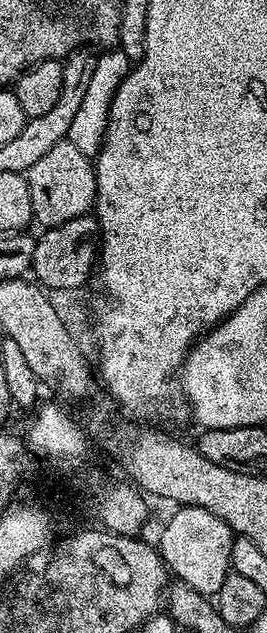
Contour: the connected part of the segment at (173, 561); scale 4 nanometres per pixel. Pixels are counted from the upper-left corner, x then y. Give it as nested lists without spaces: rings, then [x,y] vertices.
[[[179,507],[159,535],[157,550],[163,556],[168,572],[178,582],[197,589],[208,597],[218,596],[225,577],[232,574],[231,550],[236,536],[221,517],[200,507]]]

